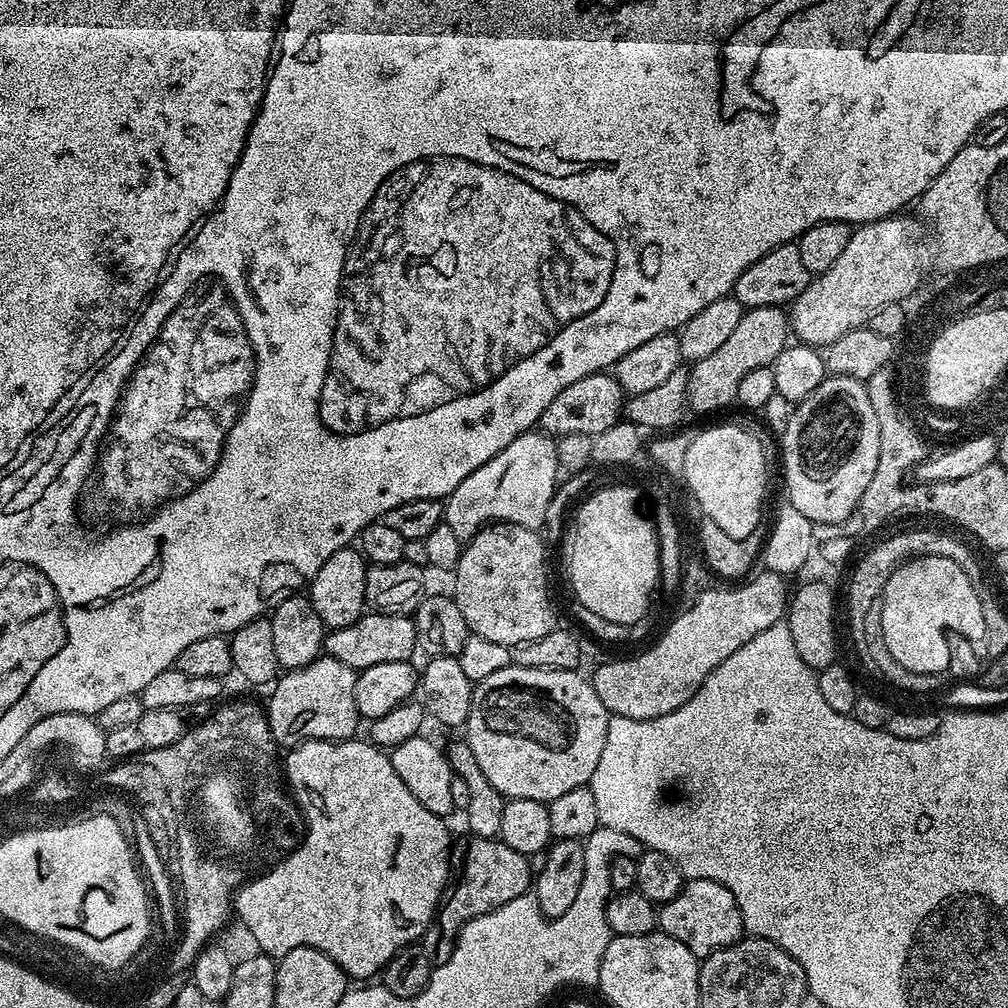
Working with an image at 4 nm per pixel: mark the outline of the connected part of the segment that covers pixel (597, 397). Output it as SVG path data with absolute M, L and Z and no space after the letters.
M607 371L595 372L586 378L578 378L578 382L570 382L546 410L542 410L539 427L547 435L559 438L566 435L588 435L591 437L602 434L602 430L610 430L610 426L620 423L624 411L626 394L620 388L615 375Z

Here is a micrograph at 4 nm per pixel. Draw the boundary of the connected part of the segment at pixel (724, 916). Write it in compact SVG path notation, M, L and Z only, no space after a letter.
M688 880L683 890L659 909L658 928L670 938L682 942L686 950L698 958L714 954L714 950L722 950L745 935L734 894L724 884L713 880Z

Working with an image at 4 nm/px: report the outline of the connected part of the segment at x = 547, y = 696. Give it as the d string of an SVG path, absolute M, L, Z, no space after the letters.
M509 666L498 670L498 674L490 674L481 684L472 689L472 705L466 725L466 742L470 750L474 750L474 758L478 758L478 766L482 766L482 774L506 798L514 800L542 800L550 801L559 798L561 794L567 794L569 790L578 790L585 787L591 781L594 770L598 770L598 758L602 758L602 746L606 746L606 734L608 733L608 717L610 713L606 706L602 706L602 698L594 690L591 679L587 675L579 676L579 671L550 670L549 668L518 668Z

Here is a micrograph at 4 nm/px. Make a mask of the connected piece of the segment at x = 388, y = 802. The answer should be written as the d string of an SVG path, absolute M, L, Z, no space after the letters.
M353 738L351 740L306 740L303 744L297 744L291 749L288 757L283 757L284 772L292 772L292 784L296 784L296 792L300 792L300 800L304 800L304 808L308 808L308 820L312 820L312 836L308 836L308 844L304 844L304 852L296 852L284 868L269 868L265 872L265 878L260 884L239 885L234 896L234 912L242 923L248 927L250 935L256 939L256 944L265 956L279 958L290 954L295 948L313 948L322 950L345 974L356 982L368 982L375 974L383 973L384 967L398 954L398 950L417 943L423 937L428 925L432 923L442 897L450 884L450 860L448 864L448 828L441 817L430 814L410 790L406 790L406 782L398 778L398 770L394 770L392 757L383 748L364 738Z

